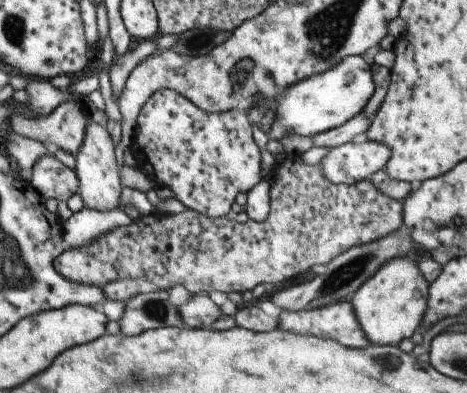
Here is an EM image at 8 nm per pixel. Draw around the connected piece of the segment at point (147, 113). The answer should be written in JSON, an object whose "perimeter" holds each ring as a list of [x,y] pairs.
{"perimeter":[[[163,88],[161,91],[156,92],[145,106],[142,107],[140,111],[140,116],[138,117],[138,124],[136,127],[136,140],[131,144],[130,150],[134,155],[136,164],[144,173],[151,177],[155,182],[157,187],[169,188],[173,193],[174,197],[179,200],[188,209],[195,210],[196,212],[202,212],[210,218],[226,217],[231,215],[232,204],[236,200],[238,194],[250,194],[252,188],[256,188],[260,182],[262,182],[262,168],[260,168],[260,148],[258,144],[254,142],[254,128],[252,128],[252,123],[255,120],[249,114],[244,111],[232,110],[232,112],[223,112],[222,114],[209,113],[202,108],[198,108],[197,104],[194,104],[193,100],[188,100],[186,96],[182,96],[182,93],[176,92],[172,89]]]}

